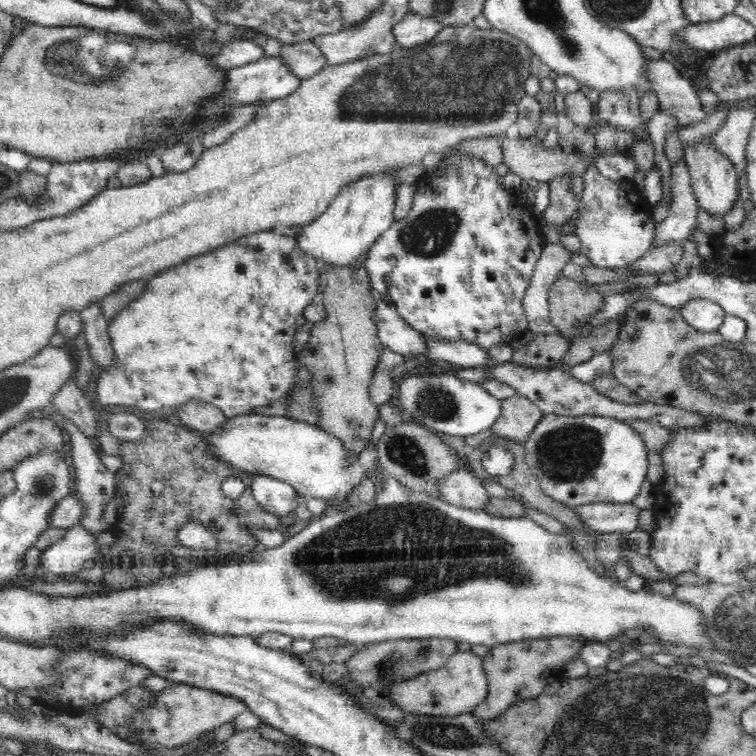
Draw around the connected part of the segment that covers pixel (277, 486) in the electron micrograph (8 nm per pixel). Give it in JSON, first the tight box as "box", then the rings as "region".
{"box":[250,475,297,518],"region":[[[256,475],[252,476],[250,487],[252,487],[252,497],[258,501],[264,511],[278,517],[296,518],[297,492],[293,486],[271,476]]]}

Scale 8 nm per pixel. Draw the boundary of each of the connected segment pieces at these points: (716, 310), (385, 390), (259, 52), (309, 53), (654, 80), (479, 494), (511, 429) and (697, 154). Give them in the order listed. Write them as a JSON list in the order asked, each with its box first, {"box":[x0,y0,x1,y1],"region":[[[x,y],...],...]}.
[{"box":[679,299,725,332],"region":[[[692,299],[679,309],[682,318],[698,331],[711,332],[724,323],[725,310],[710,299]]]},{"box":[370,347,406,406],"region":[[[388,347],[382,348],[380,362],[376,364],[374,376],[370,380],[370,399],[380,406],[393,400],[397,394],[397,382],[390,377],[390,371],[406,361],[406,356],[392,352]]]},{"box":[213,39,264,70],"region":[[[250,39],[226,40],[219,54],[214,56],[213,64],[220,70],[232,70],[264,57],[262,47]]]},{"box":[279,40,327,81],"region":[[[312,40],[292,45],[282,44],[279,57],[289,68],[291,74],[297,76],[302,81],[320,72],[327,66],[326,58],[324,58],[322,51]]]},{"box":[647,57,706,127],"region":[[[664,57],[647,60],[649,86],[659,98],[659,110],[677,118],[680,127],[702,122],[706,113],[692,82]]]},{"box":[438,468,490,510],"region":[[[467,468],[442,477],[438,488],[444,501],[462,508],[485,510],[490,498],[482,480]]]},{"box":[490,394,543,444],"region":[[[516,394],[500,400],[500,418],[494,420],[490,430],[502,439],[524,444],[532,434],[543,412],[529,398]]]},{"box":[683,140,740,217],"region":[[[702,140],[686,145],[684,152],[683,158],[688,165],[690,183],[692,183],[699,210],[723,217],[734,208],[740,196],[734,163],[730,157],[722,155],[712,143],[702,143]]]}]

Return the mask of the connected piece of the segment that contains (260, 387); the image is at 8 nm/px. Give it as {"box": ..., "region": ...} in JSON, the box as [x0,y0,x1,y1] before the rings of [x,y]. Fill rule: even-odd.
{"box":[96,230,320,418],"region":[[[269,230],[253,233],[246,238],[236,239],[224,246],[215,248],[204,255],[191,257],[167,271],[152,276],[147,282],[142,296],[136,297],[116,318],[109,322],[108,333],[116,364],[110,370],[102,370],[96,382],[96,398],[98,407],[103,406],[134,406],[138,410],[153,414],[164,407],[177,407],[191,400],[208,402],[217,406],[227,418],[253,412],[254,408],[272,406],[278,398],[288,395],[299,381],[296,371],[300,366],[298,355],[292,349],[292,341],[298,332],[296,318],[303,310],[318,300],[320,262],[306,255],[296,239],[282,234],[281,230]]]}

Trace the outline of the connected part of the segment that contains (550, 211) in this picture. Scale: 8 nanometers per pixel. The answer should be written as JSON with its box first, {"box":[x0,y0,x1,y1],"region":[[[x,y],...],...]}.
{"box":[542,175,585,229],"region":[[[558,175],[547,183],[550,205],[546,208],[542,223],[560,229],[577,212],[585,190],[584,181],[576,175]]]}

